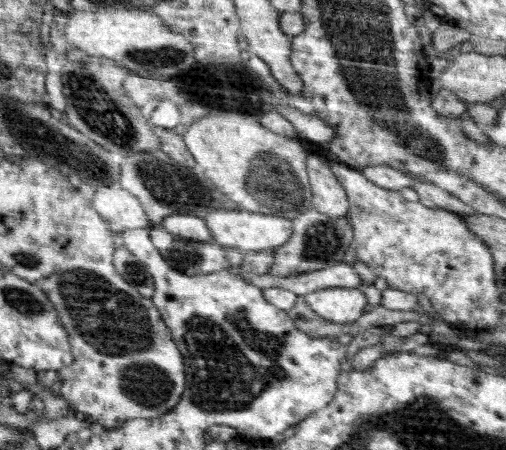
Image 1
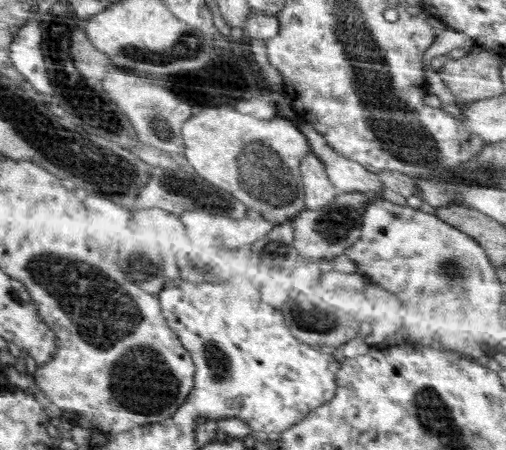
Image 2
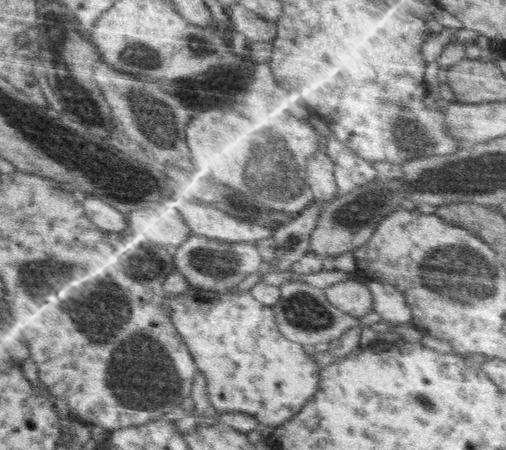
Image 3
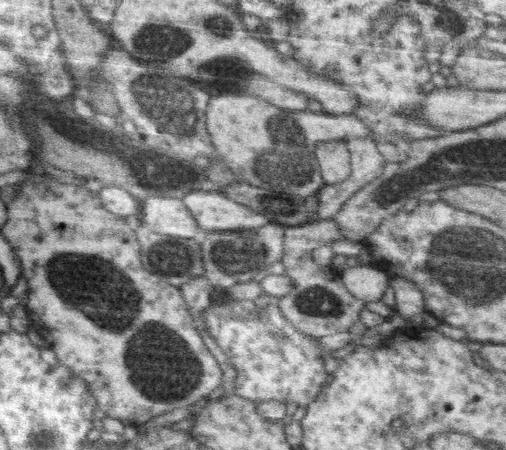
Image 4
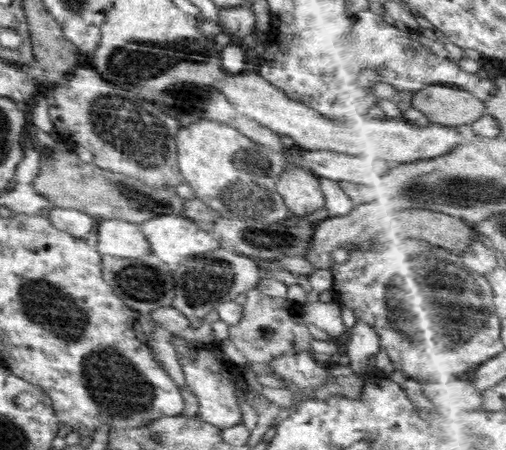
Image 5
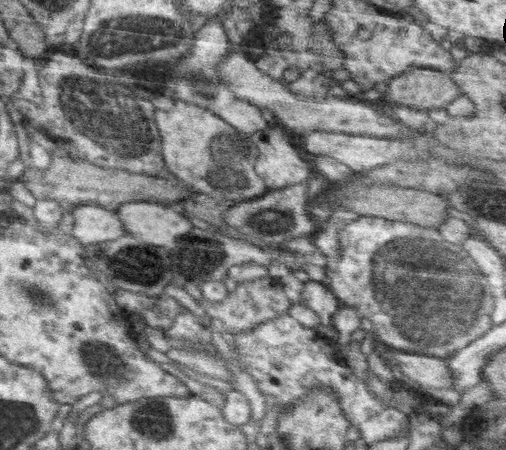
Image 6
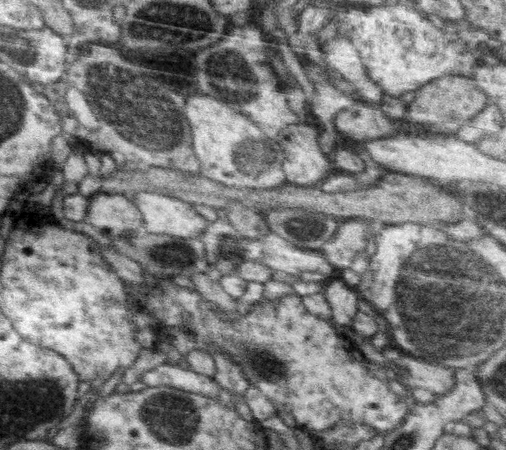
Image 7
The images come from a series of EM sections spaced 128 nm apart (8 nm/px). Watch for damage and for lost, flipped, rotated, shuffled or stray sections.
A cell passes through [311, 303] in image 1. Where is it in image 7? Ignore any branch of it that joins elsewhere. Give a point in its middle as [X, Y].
[343, 299]

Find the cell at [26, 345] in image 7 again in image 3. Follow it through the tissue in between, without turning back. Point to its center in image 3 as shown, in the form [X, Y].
[21, 430]

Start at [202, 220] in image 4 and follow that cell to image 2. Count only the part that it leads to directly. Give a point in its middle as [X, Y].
[206, 230]

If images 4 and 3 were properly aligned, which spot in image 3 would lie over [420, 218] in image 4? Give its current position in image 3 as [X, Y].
[405, 233]

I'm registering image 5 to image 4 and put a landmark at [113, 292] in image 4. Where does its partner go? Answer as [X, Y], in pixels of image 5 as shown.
[72, 312]

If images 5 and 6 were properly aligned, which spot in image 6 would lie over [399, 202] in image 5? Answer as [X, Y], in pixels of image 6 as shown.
[388, 184]

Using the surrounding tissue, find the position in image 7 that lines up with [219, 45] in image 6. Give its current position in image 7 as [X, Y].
[253, 42]

